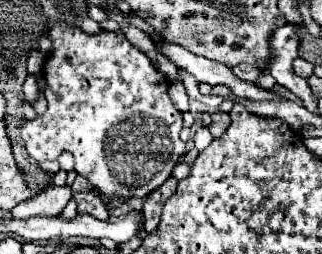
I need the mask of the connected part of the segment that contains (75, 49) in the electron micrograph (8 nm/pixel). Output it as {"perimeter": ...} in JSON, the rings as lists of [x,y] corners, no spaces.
{"perimeter":[[[57,20],[49,30],[49,38],[53,50],[43,68],[43,78],[47,82],[43,94],[49,102],[47,112],[33,120],[19,122],[29,156],[41,162],[57,160],[61,152],[71,152],[77,174],[85,176],[107,198],[145,198],[171,176],[175,164],[185,154],[185,142],[179,138],[183,116],[169,100],[169,80],[155,68],[145,52],[125,38],[123,32],[87,34]]]}

